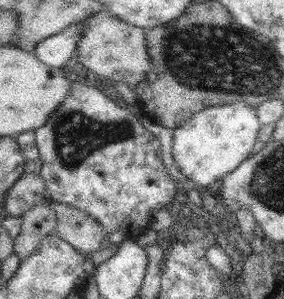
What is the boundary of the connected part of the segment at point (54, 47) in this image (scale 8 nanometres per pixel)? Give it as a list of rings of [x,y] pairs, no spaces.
[[[84,21],[68,27],[60,34],[49,36],[33,50],[34,54],[47,65],[62,68],[78,49],[84,30]]]

